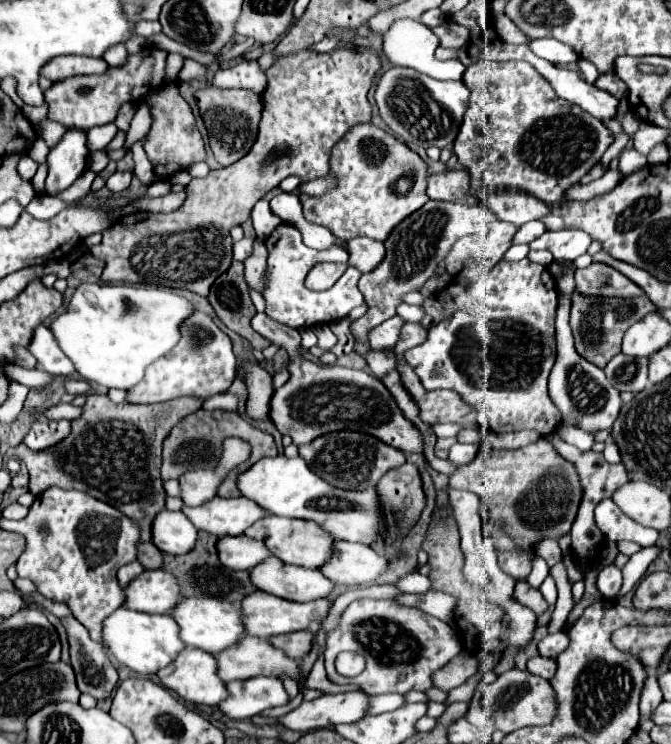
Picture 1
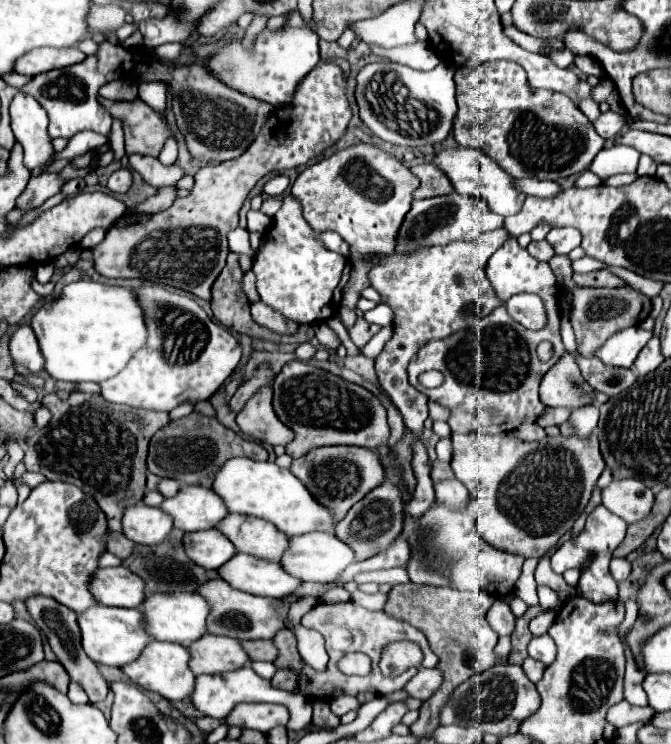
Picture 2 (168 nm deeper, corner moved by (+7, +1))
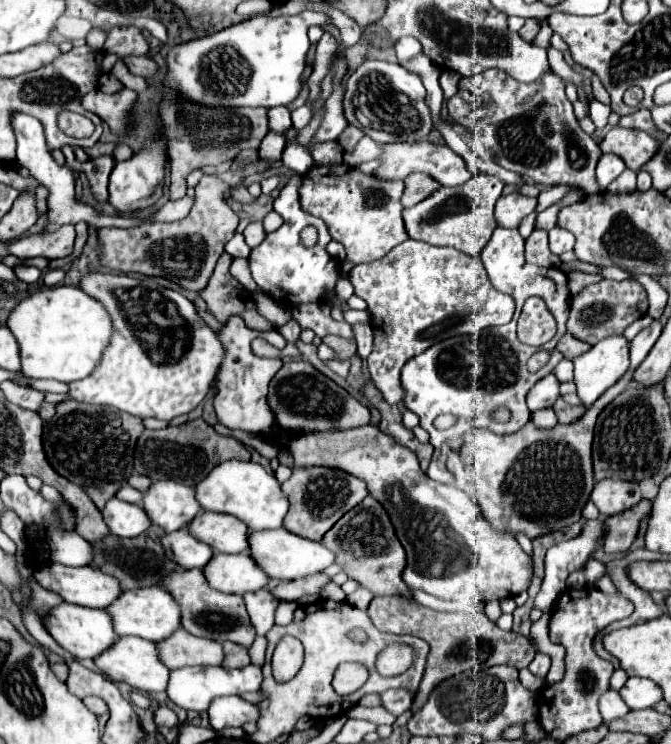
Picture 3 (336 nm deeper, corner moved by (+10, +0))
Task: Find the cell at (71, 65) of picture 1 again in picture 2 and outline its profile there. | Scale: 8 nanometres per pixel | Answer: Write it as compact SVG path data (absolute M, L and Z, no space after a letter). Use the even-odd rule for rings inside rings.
M40 48L40 50L32 50L28 54L24 54L24 58L20 58L20 62L16 62L16 72L18 74L28 74L28 76L36 76L54 68L66 68L72 64L78 64L86 58L84 52L80 52L78 48L72 50L56 50L56 48Z

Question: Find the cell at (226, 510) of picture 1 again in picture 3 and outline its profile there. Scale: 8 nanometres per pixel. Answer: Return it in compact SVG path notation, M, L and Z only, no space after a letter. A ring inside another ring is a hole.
M155 481L143 493L143 509L151 523L163 527L167 533L177 531L201 511L193 495L193 487L167 481Z

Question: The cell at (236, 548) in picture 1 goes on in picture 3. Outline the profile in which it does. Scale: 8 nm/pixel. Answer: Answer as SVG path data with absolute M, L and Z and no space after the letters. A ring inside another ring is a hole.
M185 527L173 533L165 533L161 537L161 545L167 557L173 559L183 569L193 569L193 567L203 569L215 553L207 543L201 543L199 539L191 537Z

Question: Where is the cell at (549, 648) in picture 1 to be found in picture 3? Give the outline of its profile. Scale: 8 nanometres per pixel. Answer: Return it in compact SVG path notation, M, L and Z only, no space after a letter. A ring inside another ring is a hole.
M537 653L537 657L533 659L533 663L529 665L529 671L533 673L533 675L537 675L537 677L547 677L547 671L549 671L549 667L551 667L551 659L549 659L549 655L543 655L543 653Z

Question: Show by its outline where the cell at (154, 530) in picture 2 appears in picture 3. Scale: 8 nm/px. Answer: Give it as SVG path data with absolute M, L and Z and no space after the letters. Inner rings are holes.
M111 497L107 501L101 515L103 515L103 521L107 523L109 531L117 537L137 537L151 525L143 507L125 503L117 497Z

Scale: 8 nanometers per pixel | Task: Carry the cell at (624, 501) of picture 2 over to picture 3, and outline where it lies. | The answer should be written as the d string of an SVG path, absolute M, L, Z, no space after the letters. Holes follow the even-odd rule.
M603 479L595 483L591 501L599 509L601 517L609 517L617 511L625 511L641 501L639 485L633 481L621 481L621 479Z

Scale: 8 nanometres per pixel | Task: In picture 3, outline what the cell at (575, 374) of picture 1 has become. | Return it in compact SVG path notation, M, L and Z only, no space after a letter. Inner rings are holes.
M553 375L539 379L531 391L527 393L527 407L529 411L537 411L543 407L551 407L559 395L559 381Z

